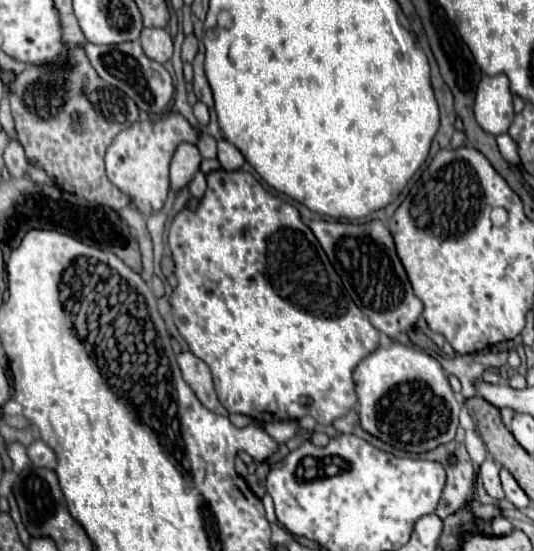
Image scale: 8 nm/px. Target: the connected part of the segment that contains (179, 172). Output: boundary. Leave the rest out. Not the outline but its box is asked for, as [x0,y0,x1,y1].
[170,142,202,190]

